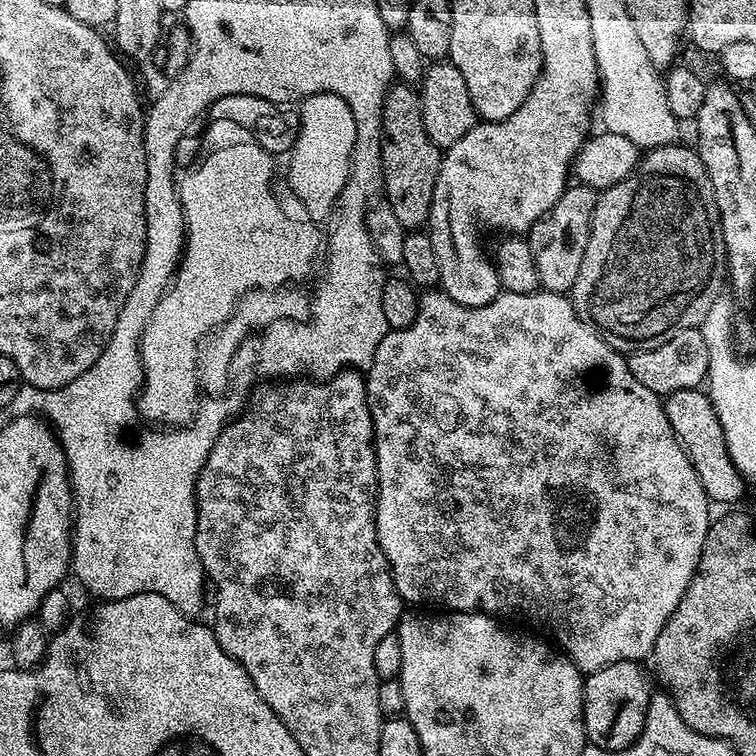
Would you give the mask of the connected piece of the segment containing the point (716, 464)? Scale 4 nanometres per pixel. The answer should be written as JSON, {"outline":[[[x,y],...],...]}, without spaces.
{"outline":[[[700,388],[678,390],[663,397],[662,403],[666,418],[676,435],[676,441],[684,447],[684,452],[690,458],[698,474],[698,482],[702,482],[702,490],[707,494],[709,501],[713,505],[734,503],[743,494],[746,486],[730,458],[728,447],[724,444],[724,431],[707,391]]]}

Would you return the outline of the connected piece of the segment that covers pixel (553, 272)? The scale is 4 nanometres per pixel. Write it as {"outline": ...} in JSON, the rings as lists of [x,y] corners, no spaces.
{"outline":[[[579,182],[573,183],[564,189],[562,198],[558,198],[551,212],[526,233],[543,291],[571,293],[574,278],[578,278],[578,266],[582,266],[582,254],[586,254],[586,242],[590,238],[590,222],[594,218],[597,199],[597,189]]]}

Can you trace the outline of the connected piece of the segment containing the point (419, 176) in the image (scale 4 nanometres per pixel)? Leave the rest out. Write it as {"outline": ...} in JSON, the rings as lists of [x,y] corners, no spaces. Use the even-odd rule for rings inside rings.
{"outline":[[[396,82],[389,88],[382,106],[382,130],[383,195],[405,230],[423,229],[432,213],[442,149],[430,142],[430,134],[426,134],[420,109],[420,93],[413,85]]]}

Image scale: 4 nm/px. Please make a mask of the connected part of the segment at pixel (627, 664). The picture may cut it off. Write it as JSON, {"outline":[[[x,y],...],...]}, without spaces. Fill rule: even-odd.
{"outline":[[[623,660],[584,676],[584,734],[591,747],[615,754],[630,747],[642,734],[654,691],[649,669],[647,672],[644,666],[635,660]]]}

